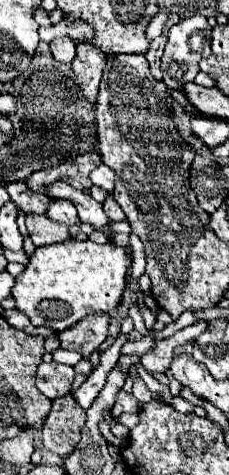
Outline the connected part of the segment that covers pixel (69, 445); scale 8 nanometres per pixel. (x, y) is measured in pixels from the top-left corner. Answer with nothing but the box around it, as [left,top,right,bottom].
[42,394,86,458]

